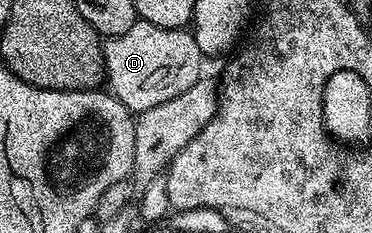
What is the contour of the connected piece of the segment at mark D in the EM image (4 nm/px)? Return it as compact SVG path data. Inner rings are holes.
M137 20L130 31L107 38L103 47L107 88L136 115L166 103L166 99L174 99L174 95L182 95L202 75L202 54L187 28L163 29L149 21Z

